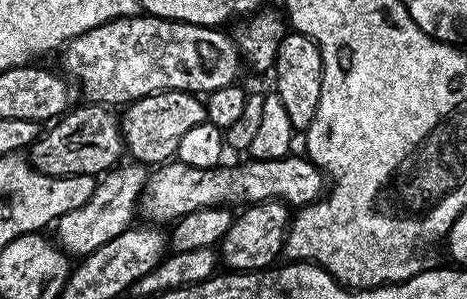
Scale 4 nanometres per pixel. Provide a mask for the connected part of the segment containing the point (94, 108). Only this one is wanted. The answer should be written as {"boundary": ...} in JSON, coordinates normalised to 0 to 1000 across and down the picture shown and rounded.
{"boundary":[[[184,341],[178,351],[178,361],[152,358],[131,398],[101,425],[109,425],[101,441],[96,431],[62,485],[60,532],[77,569],[105,589],[208,592],[233,575],[263,532],[266,458],[255,378],[223,348]]]}

